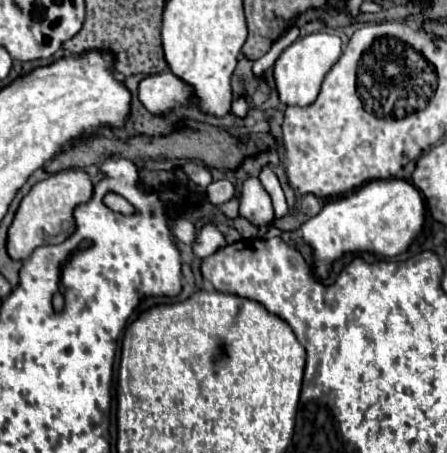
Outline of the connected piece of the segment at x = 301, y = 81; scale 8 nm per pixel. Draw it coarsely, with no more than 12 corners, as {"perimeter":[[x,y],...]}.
{"perimeter":[[303,36],[273,66],[281,104],[315,102],[341,38]]}

